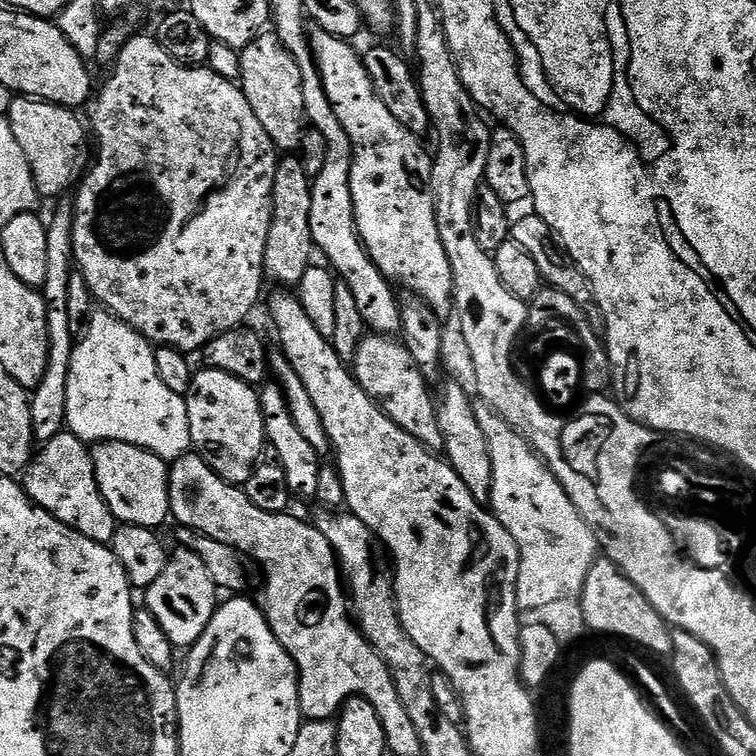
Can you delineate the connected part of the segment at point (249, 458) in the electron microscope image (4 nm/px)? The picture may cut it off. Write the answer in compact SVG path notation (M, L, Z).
M207 366L201 368L201 372L192 380L192 389L186 392L192 448L200 451L201 458L212 467L209 469L223 478L225 484L242 486L261 459L260 451L266 448L260 393L253 385L234 378L234 374L226 374L222 370Z

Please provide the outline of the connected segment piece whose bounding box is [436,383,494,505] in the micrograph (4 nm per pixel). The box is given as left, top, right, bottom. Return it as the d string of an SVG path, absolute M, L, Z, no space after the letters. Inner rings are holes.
M460 384L443 385L444 393L439 393L436 405L436 417L438 426L442 426L442 438L444 439L443 455L448 465L462 478L466 490L474 494L479 504L487 505L492 499L492 479L494 470L490 462L490 446L486 442L486 434L482 434L482 426L478 426L476 408L472 404L473 397L464 393Z

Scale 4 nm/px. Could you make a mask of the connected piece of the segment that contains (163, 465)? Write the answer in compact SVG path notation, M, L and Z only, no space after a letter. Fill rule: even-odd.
M102 442L91 449L91 454L102 498L120 524L137 524L156 530L164 519L169 519L169 465L162 458L126 442Z

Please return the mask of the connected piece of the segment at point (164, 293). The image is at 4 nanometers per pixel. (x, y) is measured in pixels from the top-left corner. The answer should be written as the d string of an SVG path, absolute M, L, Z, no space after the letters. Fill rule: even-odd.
M133 35L124 47L121 48L116 56L116 63L111 65L108 81L104 85L99 85L98 91L95 93L94 99L91 101L92 108L92 128L90 124L90 132L96 135L96 140L100 143L100 157L96 160L96 165L89 170L84 176L84 181L75 189L76 200L74 199L74 230L72 231L72 255L74 257L75 267L84 276L84 280L88 283L88 289L92 291L92 299L97 305L103 306L113 316L118 317L122 322L126 322L134 330L138 330L138 334L142 334L148 340L149 344L159 346L160 348L176 348L185 354L199 353L208 347L208 343L218 334L228 332L231 328L239 328L245 323L244 320L252 312L252 307L260 300L260 291L266 285L266 277L264 275L264 255L266 254L266 242L270 234L270 222L272 221L272 191L274 190L274 178L276 177L276 165L278 163L277 149L272 146L272 139L266 134L266 130L262 130L262 124L258 122L258 118L254 118L254 110L250 110L250 102L246 102L246 94L235 80L227 80L218 74L214 74L211 68L205 66L202 68L187 68L178 62L174 62L174 58L170 58L170 54L166 54L166 50L162 50L162 46L151 35L136 36Z

